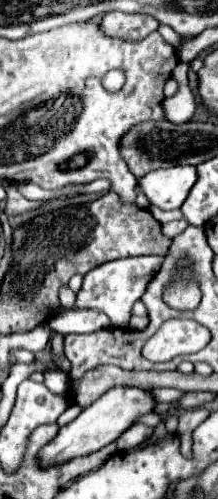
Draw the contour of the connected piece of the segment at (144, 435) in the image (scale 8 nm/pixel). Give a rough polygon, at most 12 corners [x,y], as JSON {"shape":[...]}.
{"shape":[[135,423],[117,439],[119,451],[131,451],[151,439],[151,427]]}

